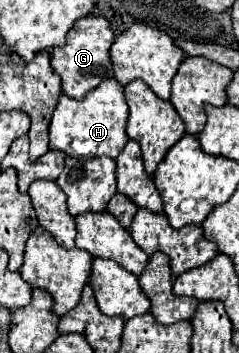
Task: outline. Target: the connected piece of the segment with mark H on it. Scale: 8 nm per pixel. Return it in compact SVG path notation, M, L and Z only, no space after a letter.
M113 79L103 81L99 87L89 91L81 101L67 95L59 97L55 113L49 125L49 149L63 151L65 155L82 160L107 155L115 159L127 139L127 103L123 99L123 87L113 83Z

